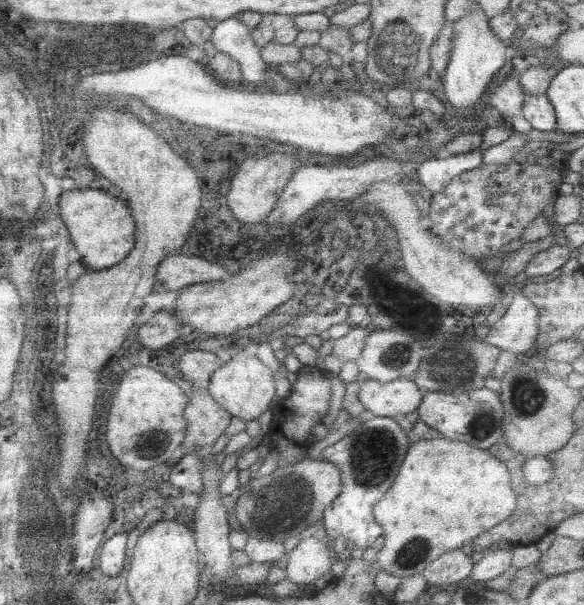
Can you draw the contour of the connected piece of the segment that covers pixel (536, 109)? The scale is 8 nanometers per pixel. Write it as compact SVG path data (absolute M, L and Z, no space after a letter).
M524 94L520 112L524 121L527 121L535 131L549 133L556 128L554 111L545 94L538 96Z

